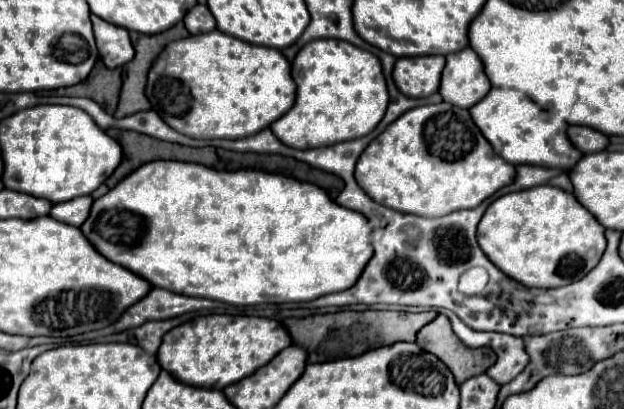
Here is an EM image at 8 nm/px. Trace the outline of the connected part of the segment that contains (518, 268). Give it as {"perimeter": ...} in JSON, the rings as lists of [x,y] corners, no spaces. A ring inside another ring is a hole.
{"perimeter":[[[535,186],[497,198],[483,214],[477,242],[485,256],[509,278],[527,288],[559,288],[581,280],[605,250],[605,228],[573,198],[555,186]]]}

